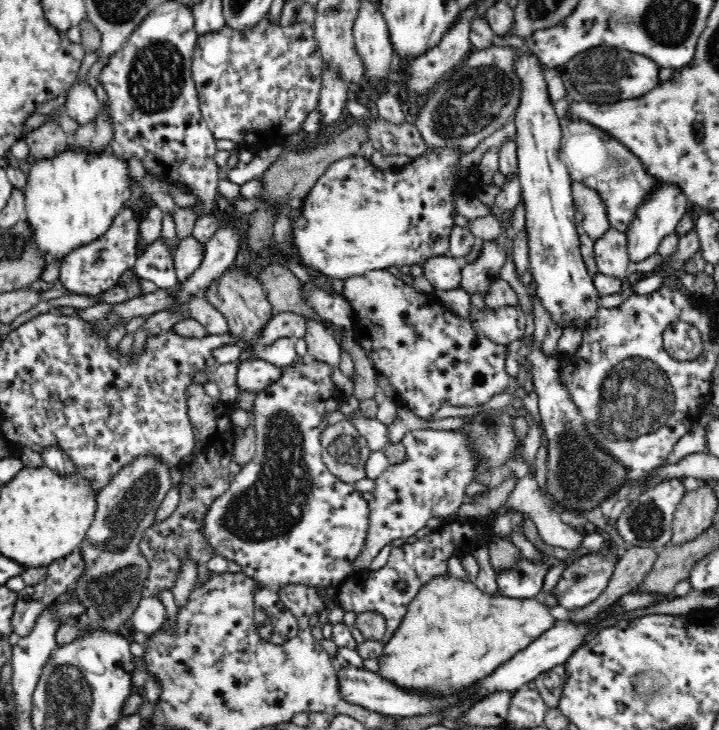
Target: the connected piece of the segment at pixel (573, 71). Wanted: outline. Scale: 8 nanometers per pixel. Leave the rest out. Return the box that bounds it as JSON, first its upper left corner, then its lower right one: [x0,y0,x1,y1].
[557,46,660,105]

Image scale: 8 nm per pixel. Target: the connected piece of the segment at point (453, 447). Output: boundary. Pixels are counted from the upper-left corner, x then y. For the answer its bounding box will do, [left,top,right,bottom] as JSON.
[351,429,479,571]

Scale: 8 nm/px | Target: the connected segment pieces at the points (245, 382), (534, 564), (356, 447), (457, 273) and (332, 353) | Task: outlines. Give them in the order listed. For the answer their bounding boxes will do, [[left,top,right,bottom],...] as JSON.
[[234,360,288,391],[496,558,551,597],[320,420,372,482],[419,255,461,290],[302,316,341,365]]

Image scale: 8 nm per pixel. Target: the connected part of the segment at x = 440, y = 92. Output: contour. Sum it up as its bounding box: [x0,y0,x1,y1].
[413,45,521,154]

